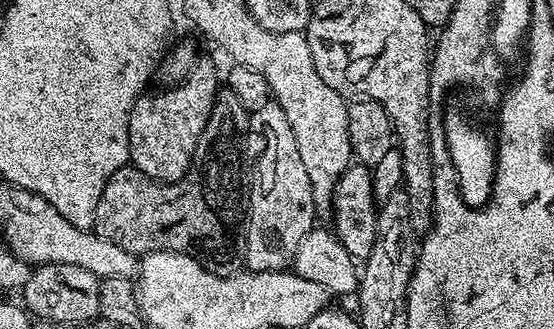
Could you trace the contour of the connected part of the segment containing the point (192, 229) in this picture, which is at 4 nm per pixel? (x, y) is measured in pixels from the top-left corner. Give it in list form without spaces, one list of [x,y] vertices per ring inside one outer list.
[[[130,164],[121,167],[105,184],[104,191],[97,200],[93,230],[105,240],[125,248],[136,256],[142,256],[153,250],[172,250],[195,258],[215,274],[231,276],[240,269],[235,263],[235,254],[227,250],[227,242],[223,242],[223,234],[219,234],[219,222],[215,222],[215,218],[207,214],[207,206],[199,202],[199,190],[195,190],[195,186],[179,186],[176,182],[158,182],[145,176],[145,172],[135,169]]]

